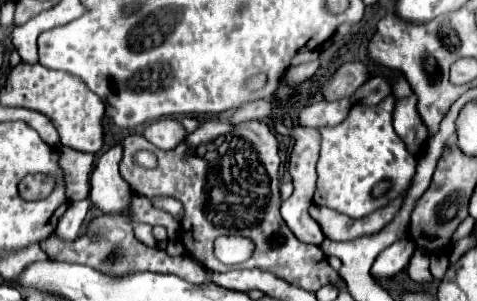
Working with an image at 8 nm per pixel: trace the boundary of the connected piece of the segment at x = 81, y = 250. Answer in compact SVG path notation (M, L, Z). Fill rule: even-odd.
M105 214L99 220L95 220L87 234L77 238L75 242L61 242L57 236L51 236L51 240L43 240L41 244L43 252L49 256L49 260L63 260L63 262L77 262L77 264L87 264L91 268L99 268L101 272L107 274L123 274L123 272L141 272L141 270L151 270L151 272L163 272L163 274L177 274L179 278L191 282L191 284L203 284L207 280L207 272L203 266L199 266L195 260L185 258L185 256L169 256L167 252L155 250L145 246L133 236L133 228L129 224L129 218L119 216L119 214Z

